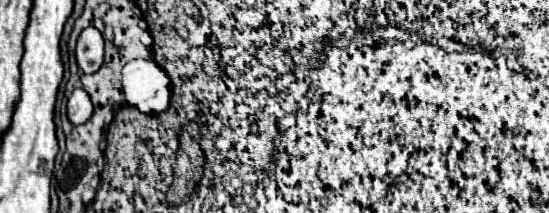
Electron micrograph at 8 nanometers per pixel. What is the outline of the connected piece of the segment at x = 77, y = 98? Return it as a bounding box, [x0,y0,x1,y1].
[67,89,93,125]

